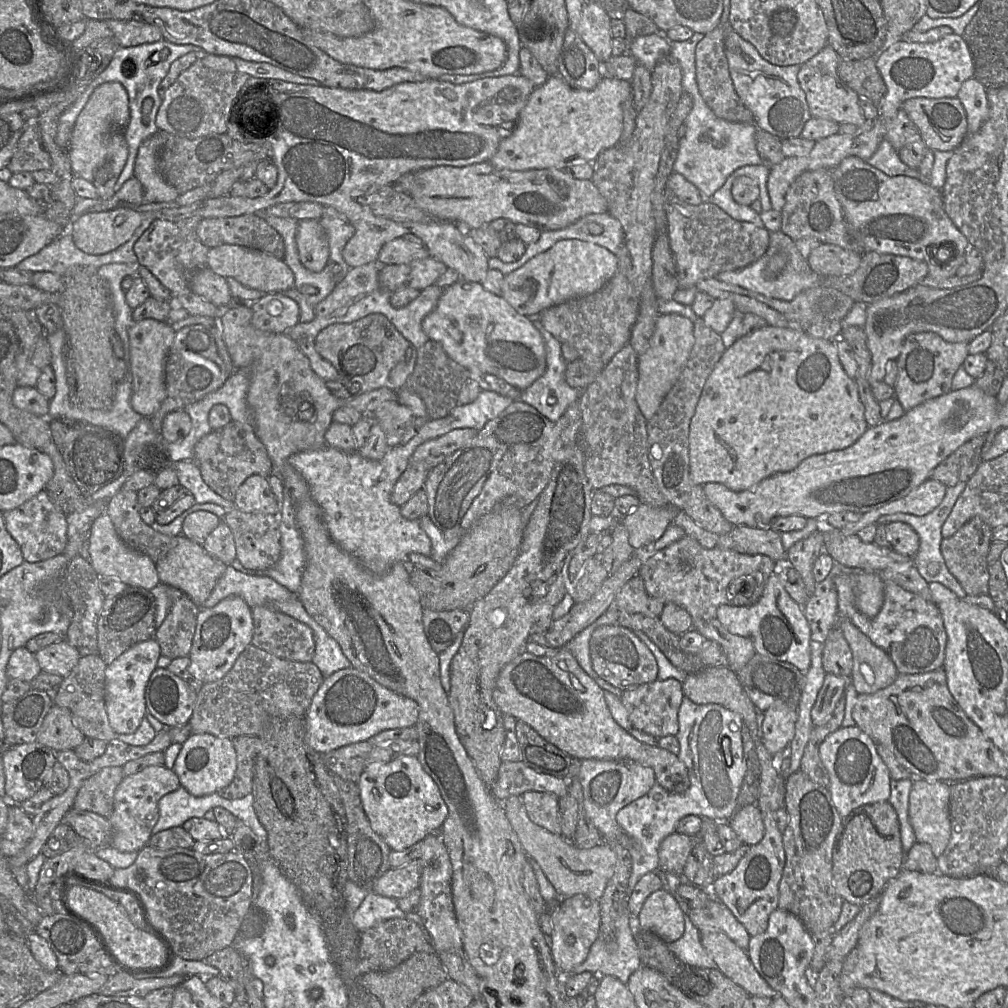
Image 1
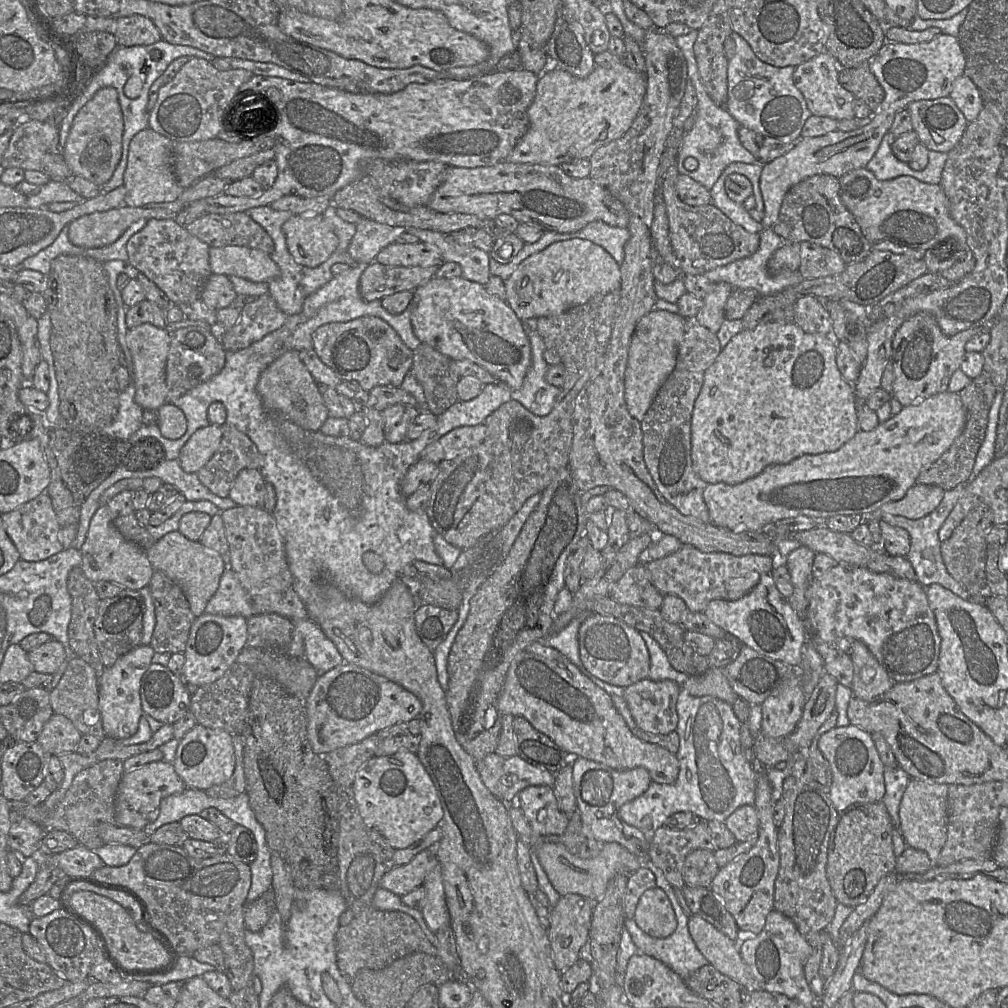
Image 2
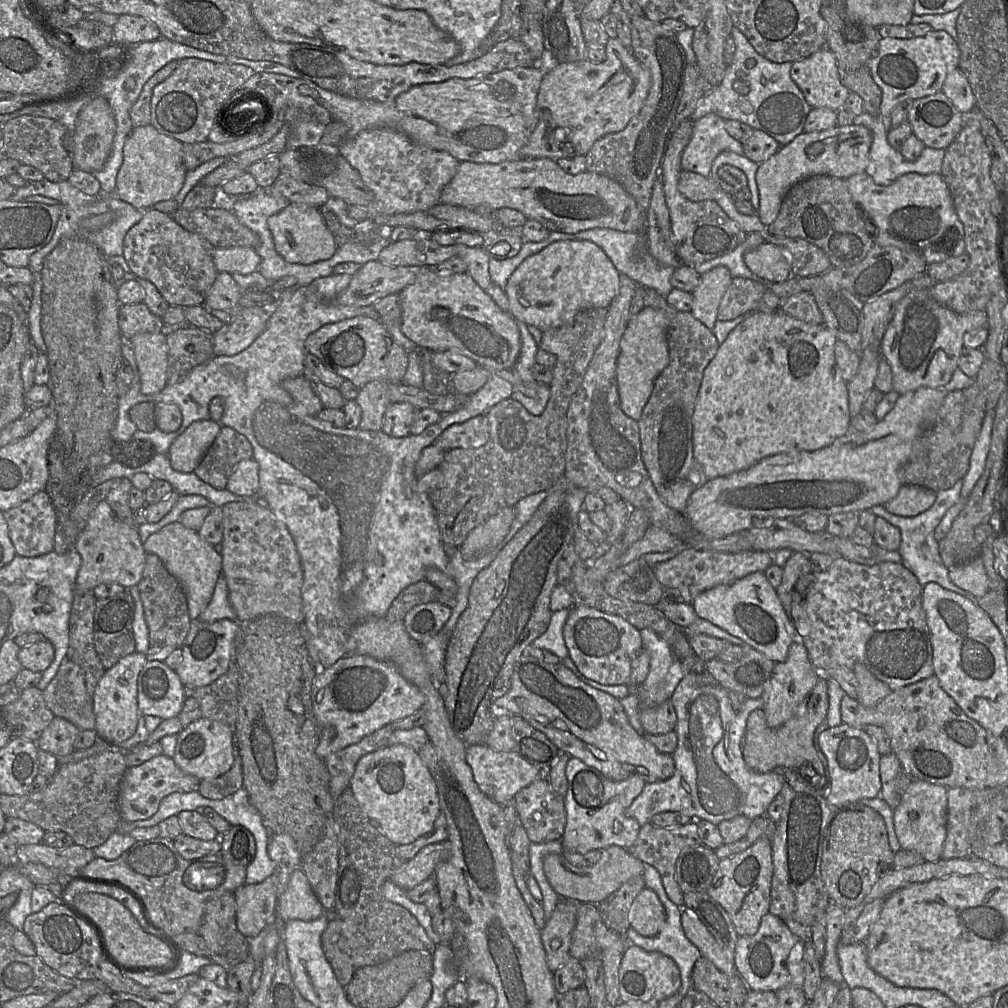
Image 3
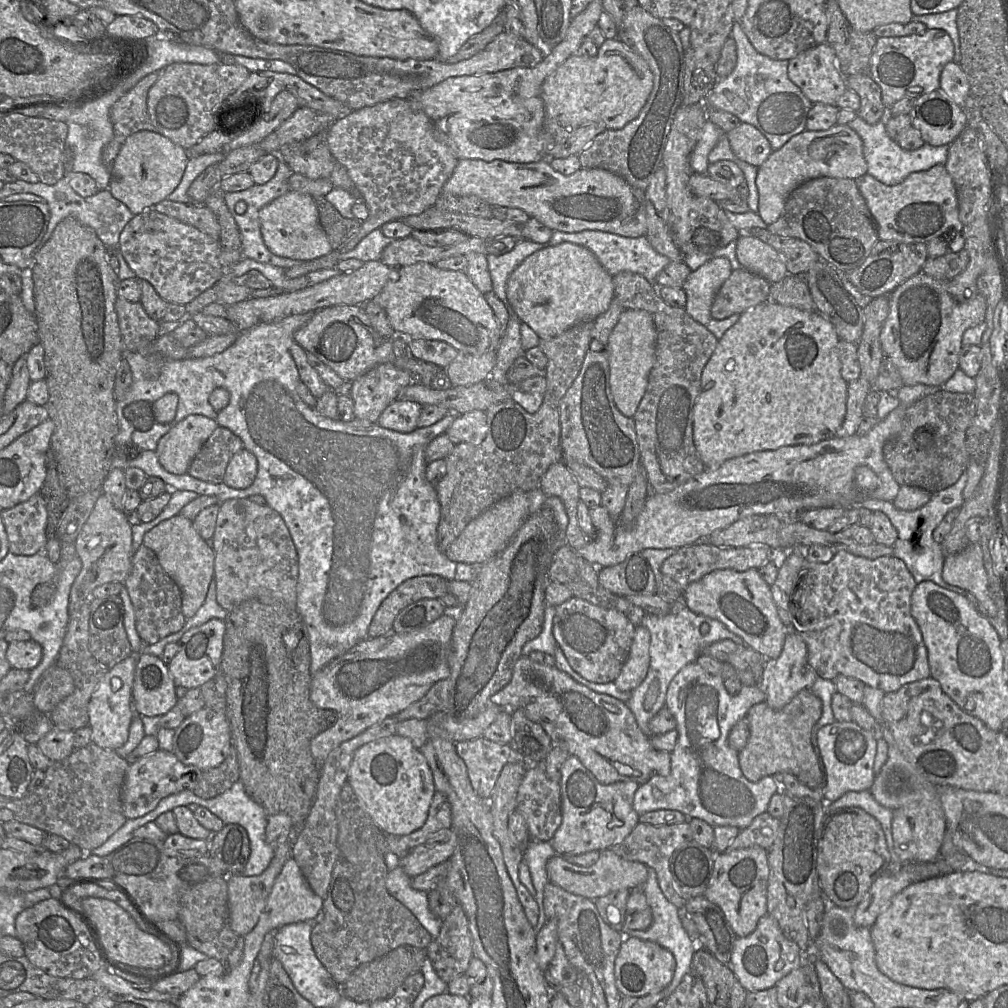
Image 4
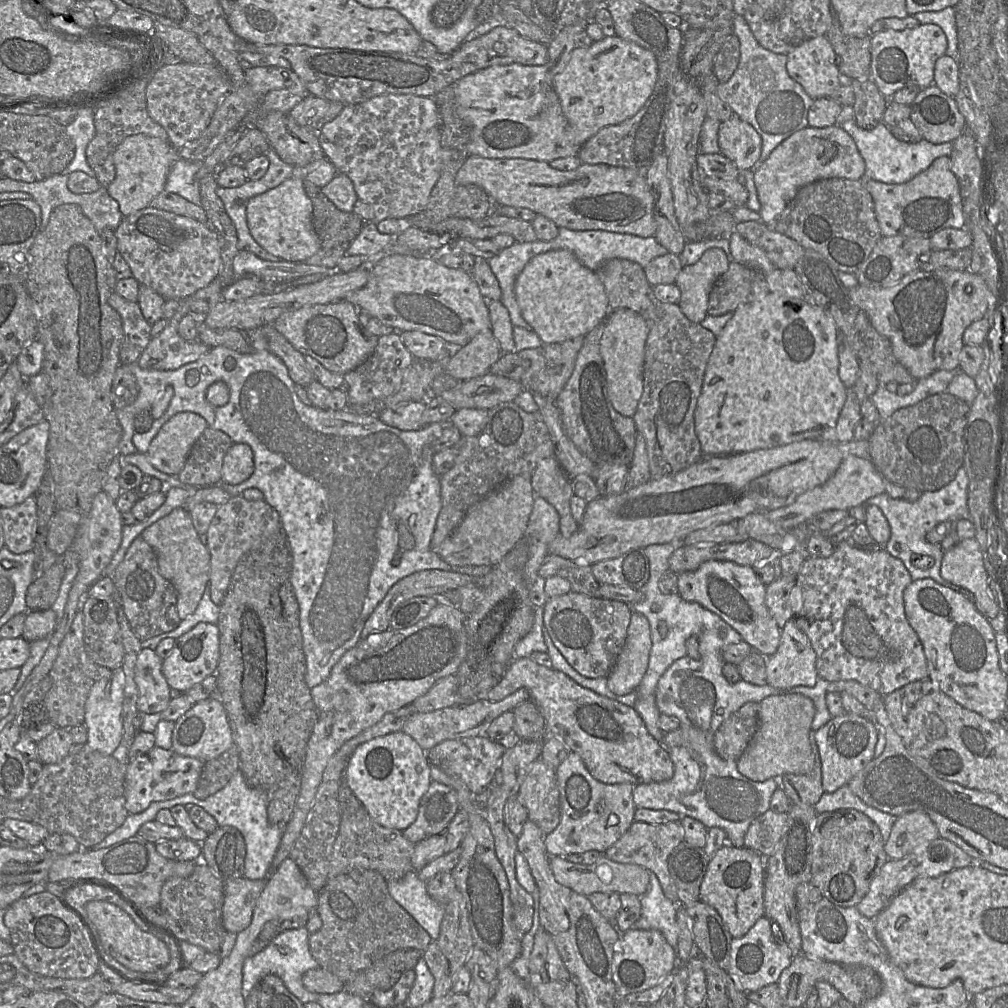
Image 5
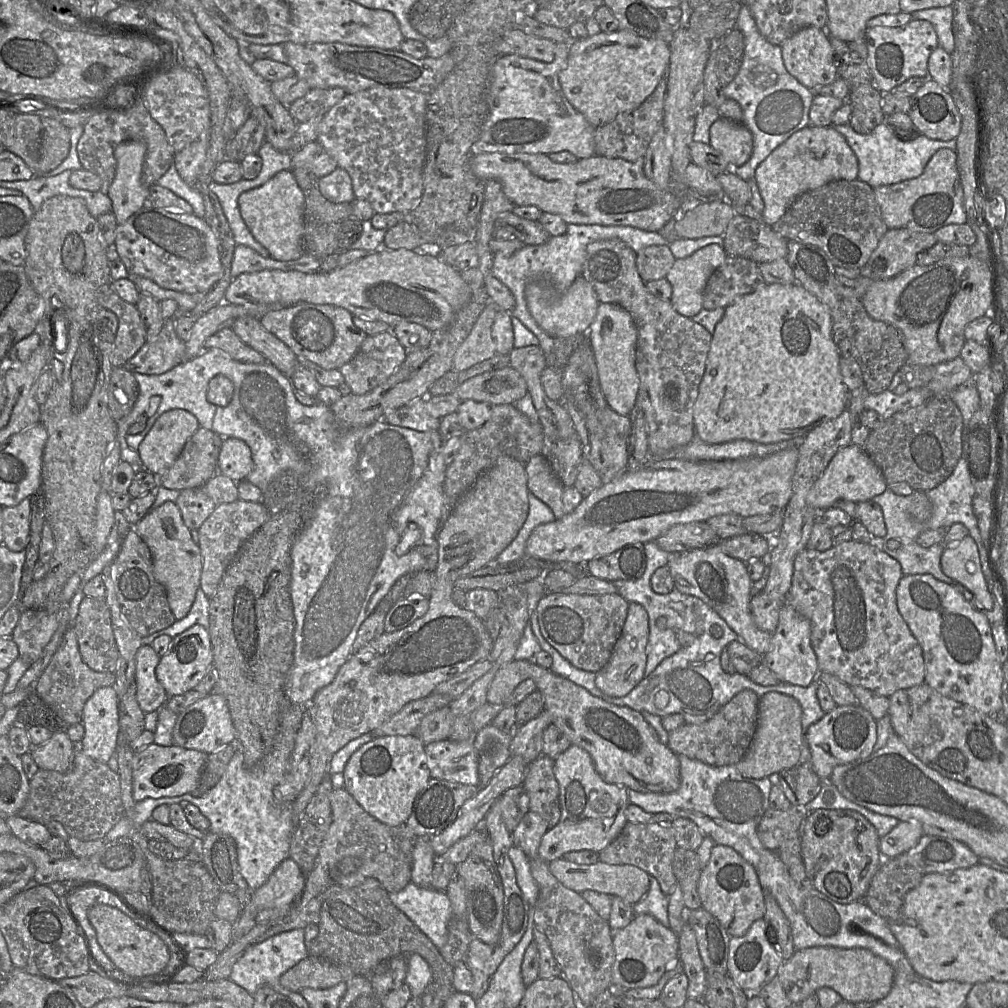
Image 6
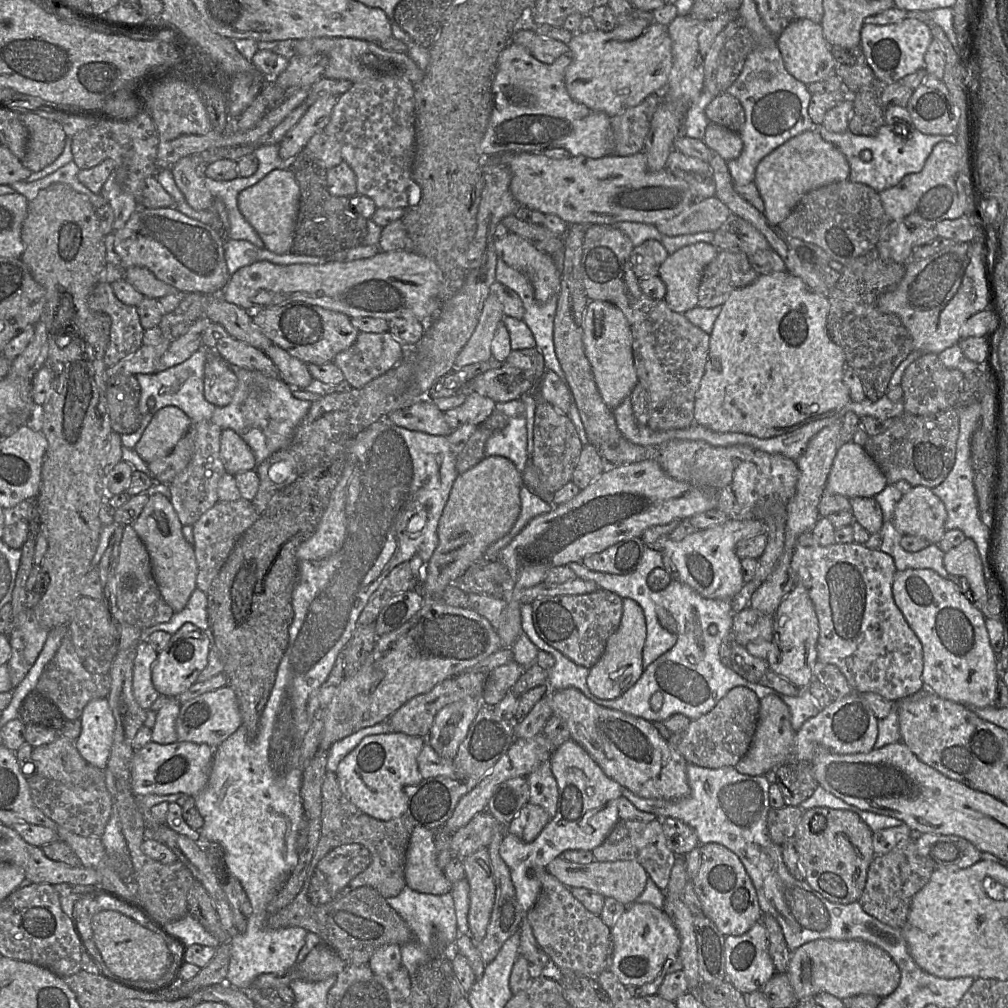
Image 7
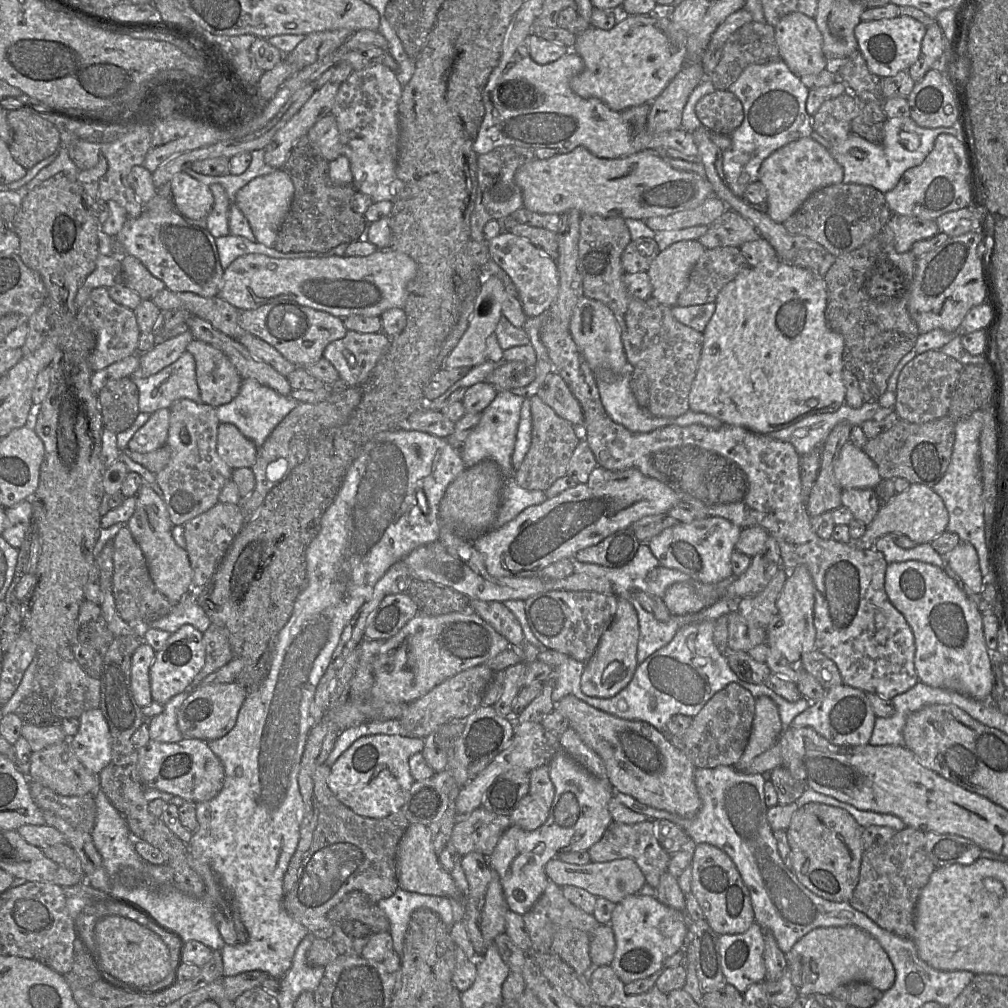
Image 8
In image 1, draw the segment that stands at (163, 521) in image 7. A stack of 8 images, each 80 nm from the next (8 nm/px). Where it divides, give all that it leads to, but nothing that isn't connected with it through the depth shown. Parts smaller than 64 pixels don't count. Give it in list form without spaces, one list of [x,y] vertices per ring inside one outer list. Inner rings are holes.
[[[183,534],[173,536],[172,549],[161,560],[155,563],[160,582],[181,590],[191,601],[201,607],[210,596],[227,565],[209,555],[199,545]]]

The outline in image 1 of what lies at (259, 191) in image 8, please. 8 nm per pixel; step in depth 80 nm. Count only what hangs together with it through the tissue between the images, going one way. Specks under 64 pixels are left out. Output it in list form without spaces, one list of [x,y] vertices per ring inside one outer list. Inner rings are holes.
[[[319,220],[298,222],[296,244],[300,262],[311,272],[322,271],[330,258],[325,230]]]

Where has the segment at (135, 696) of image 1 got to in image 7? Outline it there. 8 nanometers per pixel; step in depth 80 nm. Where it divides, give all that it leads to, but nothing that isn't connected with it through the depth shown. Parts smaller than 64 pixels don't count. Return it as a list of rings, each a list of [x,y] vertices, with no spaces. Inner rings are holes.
[[[107,698],[89,702],[80,717],[82,730],[74,741],[83,759],[105,770],[113,744],[115,719]]]

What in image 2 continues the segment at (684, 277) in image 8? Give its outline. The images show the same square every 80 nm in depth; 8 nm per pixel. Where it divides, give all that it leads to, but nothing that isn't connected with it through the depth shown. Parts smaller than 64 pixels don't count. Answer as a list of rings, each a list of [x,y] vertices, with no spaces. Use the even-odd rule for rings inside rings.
[[[726,282],[716,283],[712,292],[707,294],[703,308],[698,312],[698,322],[716,334],[725,320],[725,307],[733,287]]]

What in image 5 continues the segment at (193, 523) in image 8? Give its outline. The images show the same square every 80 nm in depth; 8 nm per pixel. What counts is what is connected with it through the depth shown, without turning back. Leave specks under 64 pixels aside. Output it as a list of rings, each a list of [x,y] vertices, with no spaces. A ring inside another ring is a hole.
[[[234,496],[218,506],[206,535],[199,535],[200,541],[207,546],[210,553],[209,585],[214,604],[222,604],[240,560],[281,532],[284,531],[280,515],[264,500],[248,501],[242,496]]]

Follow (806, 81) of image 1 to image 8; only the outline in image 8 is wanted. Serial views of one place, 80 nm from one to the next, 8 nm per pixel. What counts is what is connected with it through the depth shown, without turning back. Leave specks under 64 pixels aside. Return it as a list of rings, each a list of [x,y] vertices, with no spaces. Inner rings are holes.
[[[791,12],[783,16],[774,26],[775,41],[781,59],[791,72],[798,77],[818,74],[830,65],[822,51],[822,35],[814,18],[800,12]]]

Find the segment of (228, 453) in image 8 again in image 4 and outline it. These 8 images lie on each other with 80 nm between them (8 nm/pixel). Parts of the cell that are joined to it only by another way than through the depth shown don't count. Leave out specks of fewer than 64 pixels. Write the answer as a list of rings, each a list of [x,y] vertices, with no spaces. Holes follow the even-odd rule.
[[[243,448],[231,457],[223,483],[234,489],[245,489],[254,482],[256,474],[257,459],[253,453]]]

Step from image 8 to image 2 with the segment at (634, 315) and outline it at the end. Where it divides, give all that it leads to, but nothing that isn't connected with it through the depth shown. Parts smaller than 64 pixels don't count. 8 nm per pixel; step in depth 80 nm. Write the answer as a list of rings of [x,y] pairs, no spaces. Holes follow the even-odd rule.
[[[696,317],[684,318],[684,336],[678,346],[675,368],[657,392],[644,419],[640,422],[643,432],[644,461],[659,492],[682,515],[695,518],[703,523],[710,523],[709,511],[703,498],[708,483],[704,482],[693,469],[691,419],[695,400],[703,385],[704,373],[714,363],[721,350],[722,347],[716,334],[701,325]]]

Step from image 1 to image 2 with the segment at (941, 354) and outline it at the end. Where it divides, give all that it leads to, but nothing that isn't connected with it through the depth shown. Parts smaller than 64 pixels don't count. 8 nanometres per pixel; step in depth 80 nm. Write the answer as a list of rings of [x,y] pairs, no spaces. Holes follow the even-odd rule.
[[[919,313],[906,320],[896,331],[892,341],[891,361],[894,366],[892,396],[905,406],[918,404],[925,398],[948,391],[953,373],[960,368],[966,343],[988,327],[975,327],[955,335],[945,335],[935,318]]]

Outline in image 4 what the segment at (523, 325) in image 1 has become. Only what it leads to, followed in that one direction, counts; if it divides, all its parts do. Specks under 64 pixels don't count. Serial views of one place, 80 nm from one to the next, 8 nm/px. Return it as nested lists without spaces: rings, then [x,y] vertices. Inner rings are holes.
[[[427,262],[403,266],[398,268],[396,278],[390,280],[371,301],[385,309],[396,334],[408,339],[443,341],[460,353],[481,355],[496,350],[502,337],[500,326],[484,294],[473,284],[465,271],[440,269]]]

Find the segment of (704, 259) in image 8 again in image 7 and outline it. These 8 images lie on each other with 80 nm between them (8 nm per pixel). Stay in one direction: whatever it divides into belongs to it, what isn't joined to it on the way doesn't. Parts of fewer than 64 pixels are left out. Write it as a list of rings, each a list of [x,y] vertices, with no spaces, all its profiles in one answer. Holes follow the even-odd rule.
[[[719,251],[703,271],[697,306],[722,306],[732,292],[750,285],[758,276],[745,254]]]

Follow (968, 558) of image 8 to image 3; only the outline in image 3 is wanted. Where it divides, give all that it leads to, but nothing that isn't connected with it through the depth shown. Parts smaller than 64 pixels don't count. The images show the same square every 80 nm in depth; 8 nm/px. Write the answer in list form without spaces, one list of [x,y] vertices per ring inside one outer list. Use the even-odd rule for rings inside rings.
[[[977,556],[967,563],[948,569],[949,579],[957,587],[975,597],[980,598],[989,591],[988,576],[981,556]]]

